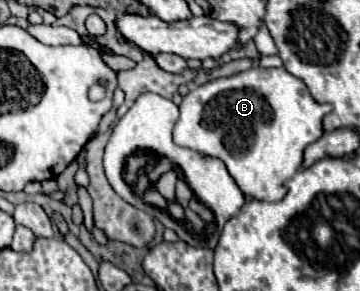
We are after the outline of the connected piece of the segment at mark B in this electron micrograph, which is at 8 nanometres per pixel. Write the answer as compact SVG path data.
M253 66L245 72L227 78L215 78L189 90L189 94L183 96L179 112L181 116L173 132L177 146L223 160L237 186L249 200L277 202L287 194L287 180L291 180L291 176L303 164L305 148L323 136L323 116L331 112L331 104L313 100L305 82L289 74L285 68Z

